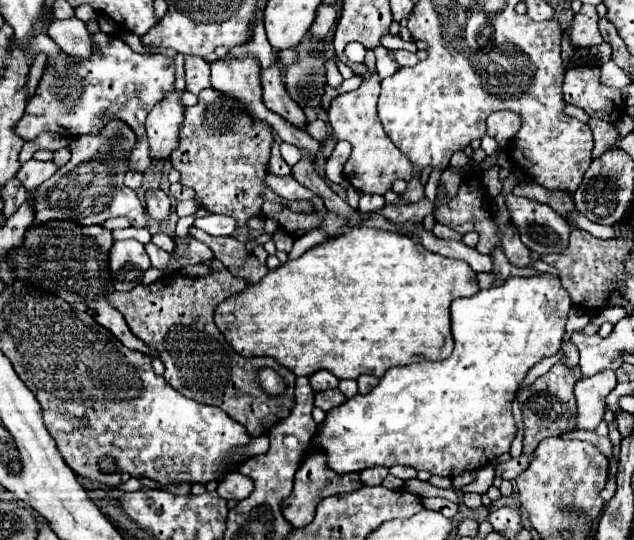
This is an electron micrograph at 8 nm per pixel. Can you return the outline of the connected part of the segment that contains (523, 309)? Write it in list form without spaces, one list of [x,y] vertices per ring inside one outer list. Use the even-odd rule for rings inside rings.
[[[544,273],[540,277],[510,277],[500,287],[490,287],[488,291],[478,291],[472,297],[456,299],[452,303],[452,307],[450,307],[450,311],[452,311],[452,333],[454,333],[454,351],[452,351],[452,355],[448,359],[444,359],[444,361],[424,361],[424,363],[416,363],[416,365],[410,365],[410,367],[392,367],[392,369],[388,369],[386,375],[380,379],[380,383],[374,387],[374,391],[370,391],[368,395],[356,395],[356,397],[348,399],[346,403],[330,409],[326,413],[326,419],[318,425],[316,437],[310,443],[310,449],[306,449],[306,453],[310,453],[312,449],[314,451],[316,449],[324,451],[328,455],[328,467],[334,473],[340,473],[340,475],[344,475],[344,473],[360,473],[364,469],[378,467],[378,465],[382,465],[382,467],[408,465],[408,467],[414,467],[416,471],[426,469],[432,475],[456,477],[456,475],[462,475],[464,471],[474,471],[474,469],[480,469],[480,467],[496,461],[502,453],[510,451],[510,443],[514,441],[514,437],[518,433],[518,427],[516,427],[514,417],[512,417],[512,401],[516,397],[516,391],[518,391],[520,383],[524,381],[526,373],[538,361],[542,361],[544,357],[552,357],[552,355],[556,355],[560,351],[564,325],[566,325],[570,307],[572,307],[572,301],[570,301],[566,289],[562,289],[560,279],[552,277],[548,273]]]

